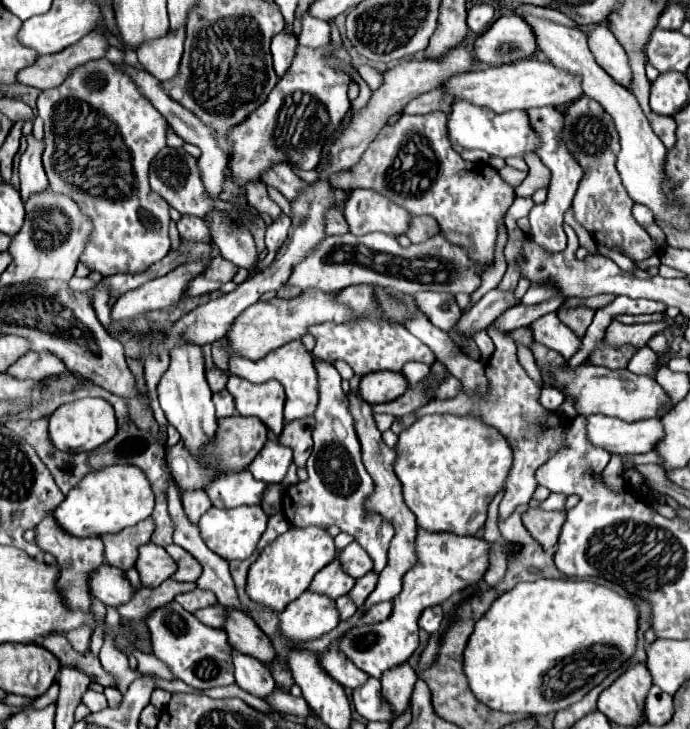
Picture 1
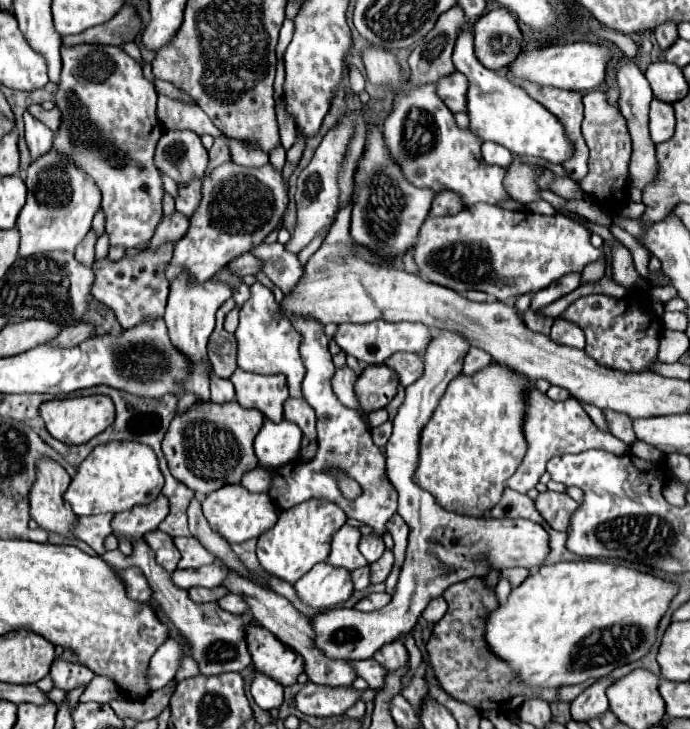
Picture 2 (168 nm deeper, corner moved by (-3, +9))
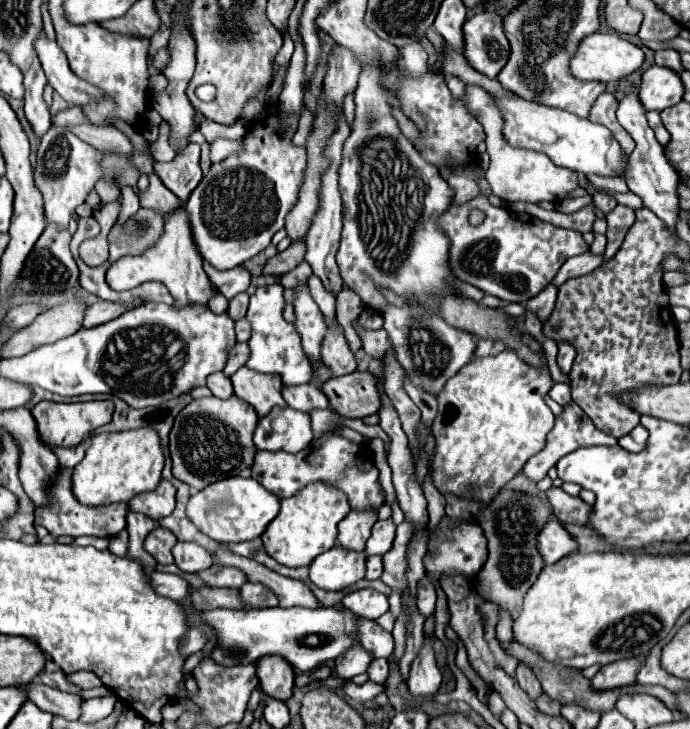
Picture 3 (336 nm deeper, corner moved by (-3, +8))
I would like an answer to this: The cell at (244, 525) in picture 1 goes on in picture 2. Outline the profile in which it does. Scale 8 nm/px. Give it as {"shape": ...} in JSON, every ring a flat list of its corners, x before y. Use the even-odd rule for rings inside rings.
{"shape":[[243,485,221,487,219,491,209,493,201,505,203,505,203,515,209,521,211,529,223,535,229,543,243,543,247,539,259,537,261,533,271,529,279,517,277,507,267,493,251,493]]}

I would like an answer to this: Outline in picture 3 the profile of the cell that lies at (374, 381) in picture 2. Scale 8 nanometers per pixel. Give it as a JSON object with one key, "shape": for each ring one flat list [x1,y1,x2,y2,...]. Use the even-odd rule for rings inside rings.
{"shape":[[355,370,351,376,339,376,323,382,321,390,329,398,331,408,345,418,365,418,371,414,377,414,381,408,381,394,379,394,379,380,369,372]]}

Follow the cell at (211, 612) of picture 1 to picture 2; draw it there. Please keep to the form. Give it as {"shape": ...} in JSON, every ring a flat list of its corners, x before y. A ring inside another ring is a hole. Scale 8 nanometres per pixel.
{"shape":[[229,593,223,599,219,599,219,607,223,607,225,611,231,611,231,613,237,613,237,615,249,611,245,599,241,595,235,595,235,593]]}

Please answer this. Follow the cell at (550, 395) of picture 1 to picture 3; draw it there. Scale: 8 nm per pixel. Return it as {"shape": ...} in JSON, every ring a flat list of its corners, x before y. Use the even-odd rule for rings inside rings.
{"shape":[[553,384,553,388,549,390,549,396,561,404,561,406,567,406,571,402,571,388,567,384]]}

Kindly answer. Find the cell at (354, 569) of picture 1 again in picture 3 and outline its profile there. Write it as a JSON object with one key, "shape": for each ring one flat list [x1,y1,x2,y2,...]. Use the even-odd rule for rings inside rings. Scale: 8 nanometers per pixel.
{"shape":[[377,520,373,524,373,532,371,532,371,538,367,540,367,548,365,548,365,554,367,556,383,556,391,544,393,544,393,538,395,538,395,526,393,526,393,520]]}

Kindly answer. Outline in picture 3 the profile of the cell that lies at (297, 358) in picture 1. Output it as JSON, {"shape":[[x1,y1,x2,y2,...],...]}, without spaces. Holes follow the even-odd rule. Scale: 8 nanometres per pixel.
{"shape":[[269,284,259,286,255,294,251,296,247,320,251,324,251,338,249,338,249,360,247,368,265,372,265,374,279,374,285,386,297,386,307,384,311,380,311,366,309,360,303,356,303,348,299,348,299,336,295,336,295,326,289,324,283,318,283,286,281,284]]}

